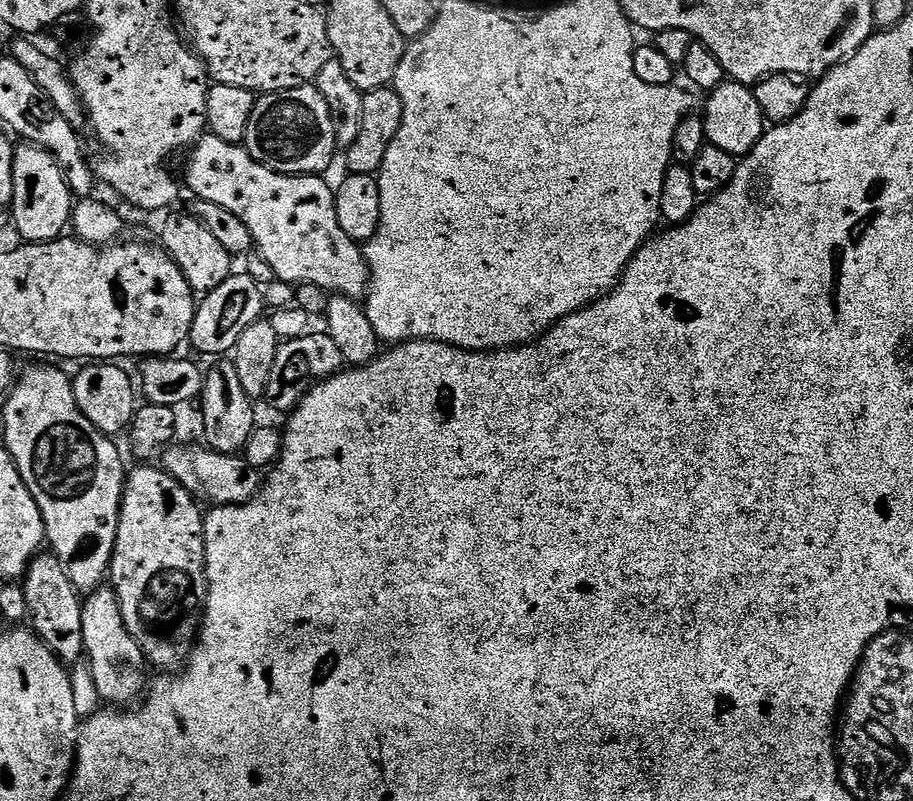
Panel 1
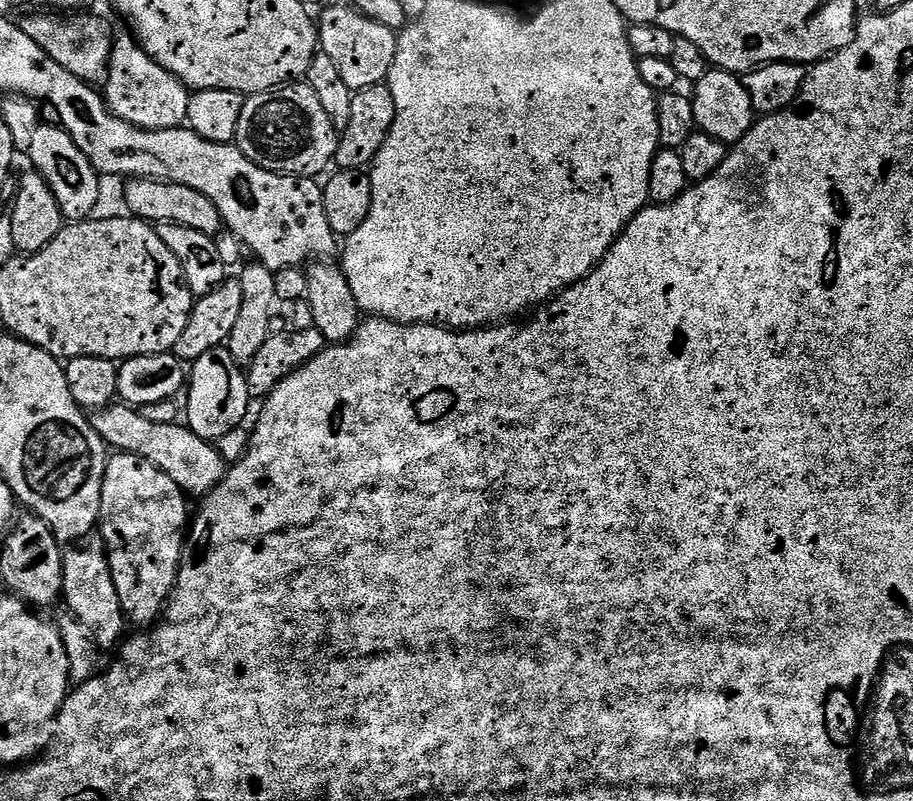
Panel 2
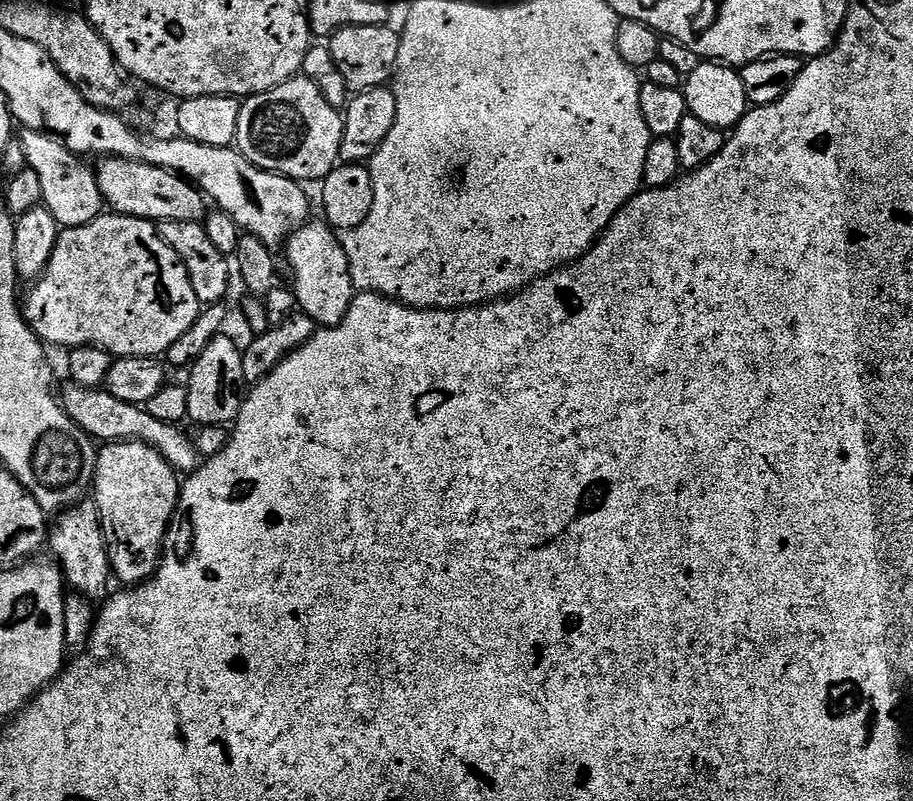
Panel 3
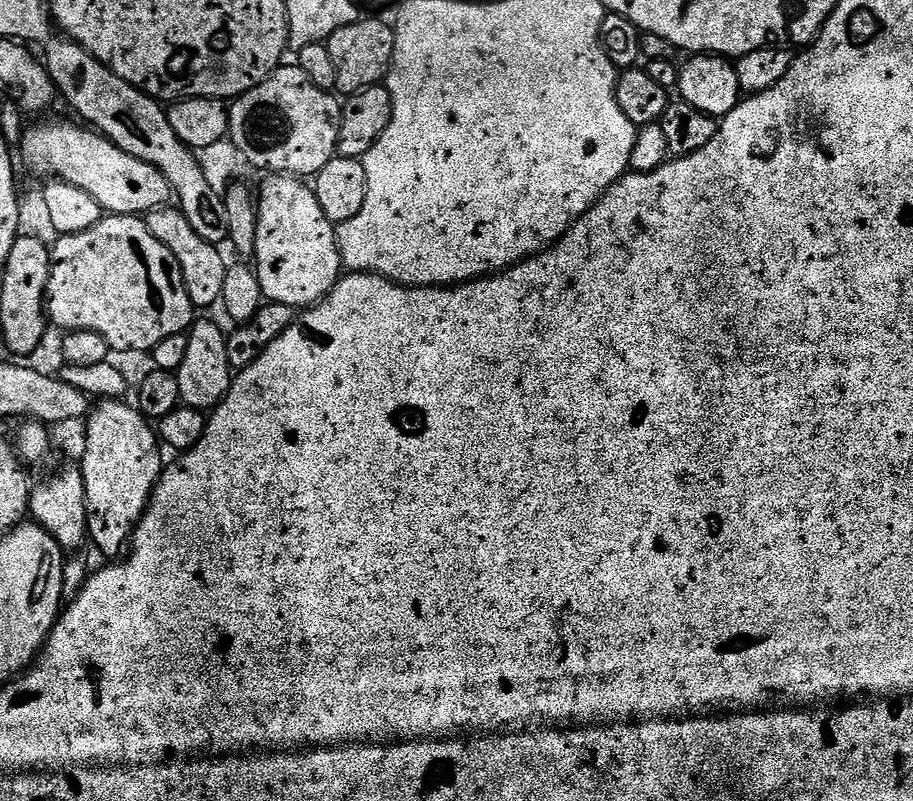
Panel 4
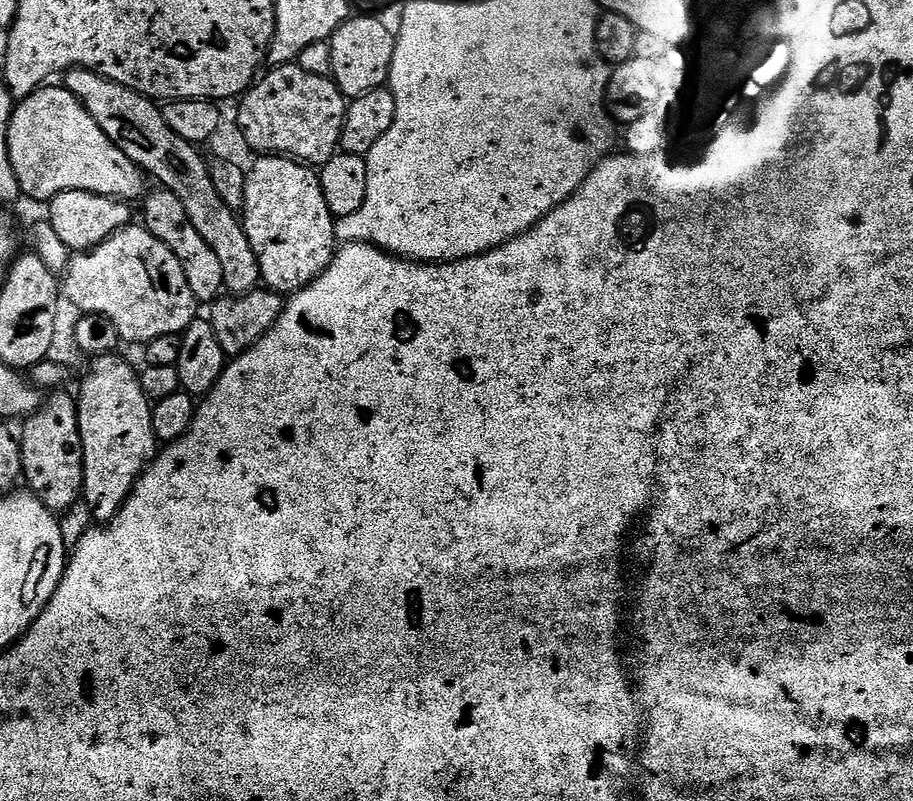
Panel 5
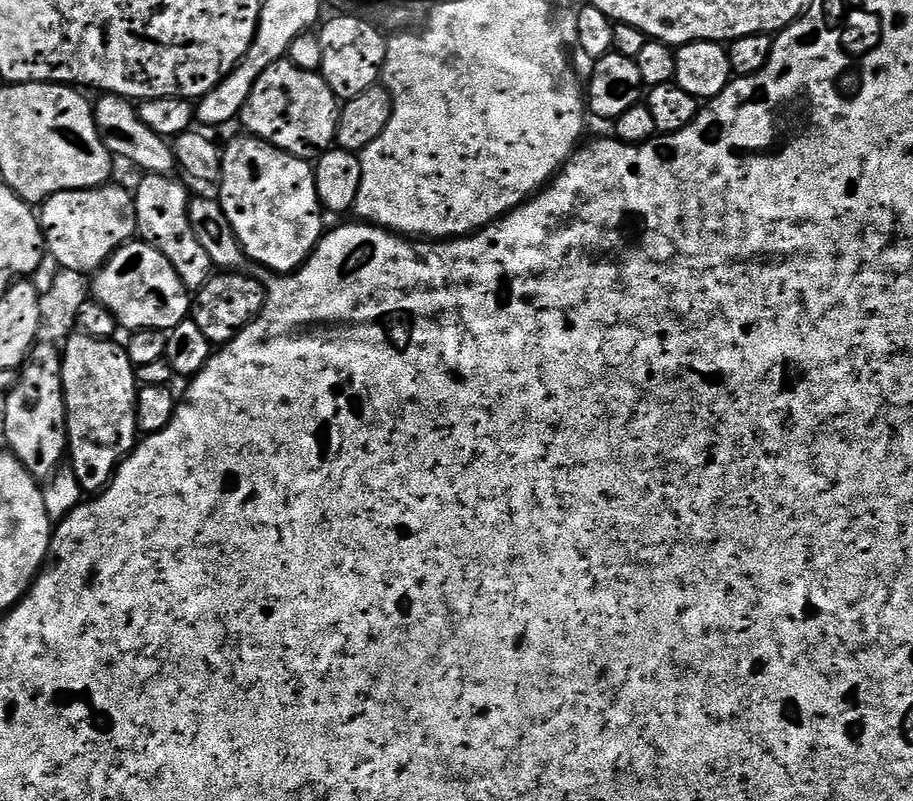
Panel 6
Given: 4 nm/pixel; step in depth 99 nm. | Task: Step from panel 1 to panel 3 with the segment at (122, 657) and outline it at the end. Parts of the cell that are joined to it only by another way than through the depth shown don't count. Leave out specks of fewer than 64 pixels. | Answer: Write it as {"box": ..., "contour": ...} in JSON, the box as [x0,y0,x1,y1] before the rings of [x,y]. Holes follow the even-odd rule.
{"box":[47,498,113,602],"contour":[[[85,498],[79,504],[64,509],[51,521],[47,547],[64,574],[64,583],[75,595],[85,600],[100,602],[109,595],[108,580],[113,579],[112,564],[108,560],[108,547],[98,518],[95,499]]]}

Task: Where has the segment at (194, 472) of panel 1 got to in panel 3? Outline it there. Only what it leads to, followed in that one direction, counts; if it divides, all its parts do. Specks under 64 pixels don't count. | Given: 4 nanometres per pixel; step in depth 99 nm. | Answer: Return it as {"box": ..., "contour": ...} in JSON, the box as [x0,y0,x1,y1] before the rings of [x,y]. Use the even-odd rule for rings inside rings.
{"box":[58,383,198,474],"contour":[[[65,383],[66,386],[59,393],[58,399],[64,412],[76,425],[91,436],[96,442],[123,442],[126,440],[141,440],[149,444],[172,468],[180,474],[191,474],[198,467],[198,451],[195,443],[181,431],[182,428],[175,424],[158,422],[148,413],[147,407],[130,402],[122,402],[114,395],[105,391],[103,387],[84,388],[81,384]],[[197,458],[197,460],[196,460]]]}

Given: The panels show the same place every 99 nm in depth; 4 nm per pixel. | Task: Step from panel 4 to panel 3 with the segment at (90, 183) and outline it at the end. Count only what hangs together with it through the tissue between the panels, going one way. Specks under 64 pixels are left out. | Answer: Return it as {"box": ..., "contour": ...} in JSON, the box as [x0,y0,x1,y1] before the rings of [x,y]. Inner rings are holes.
{"box":[94,156,206,222],"contour":[[[110,156],[99,161],[94,171],[96,181],[104,195],[105,205],[113,213],[121,216],[137,216],[139,220],[159,222],[162,220],[195,220],[205,215],[206,197],[191,180],[168,172],[153,164],[143,164],[137,160],[123,160]]]}

